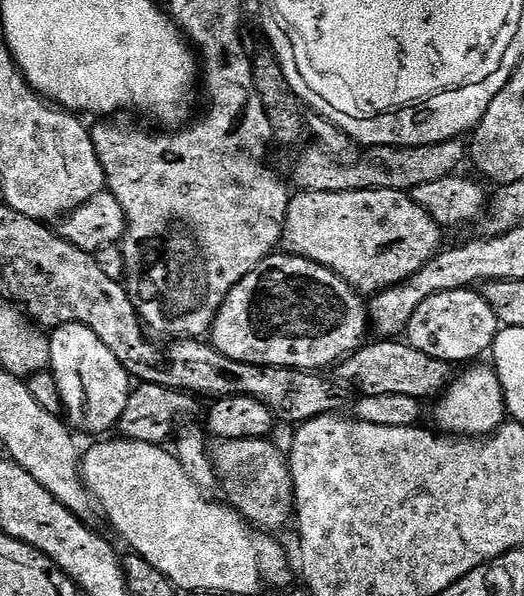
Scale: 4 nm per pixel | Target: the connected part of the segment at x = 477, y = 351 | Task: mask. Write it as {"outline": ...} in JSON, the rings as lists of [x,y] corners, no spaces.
{"outline":[[[477,290],[445,291],[428,297],[428,301],[412,313],[404,339],[411,347],[420,349],[420,353],[428,353],[428,357],[436,357],[451,365],[470,365],[493,348],[499,330],[500,324],[496,313],[492,313],[492,305],[488,305]]]}

